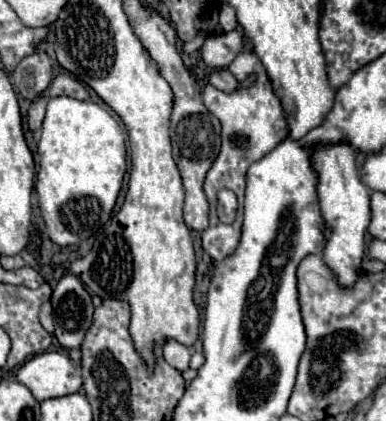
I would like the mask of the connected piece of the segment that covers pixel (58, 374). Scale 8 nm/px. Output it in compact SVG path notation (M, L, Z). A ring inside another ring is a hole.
M45 351L33 356L19 368L17 380L25 384L39 402L75 394L83 386L81 368L62 351Z

